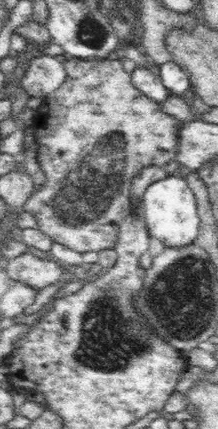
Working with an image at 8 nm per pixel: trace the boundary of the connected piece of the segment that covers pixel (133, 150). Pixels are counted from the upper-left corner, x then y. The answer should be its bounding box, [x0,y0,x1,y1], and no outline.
[24,58,181,253]

